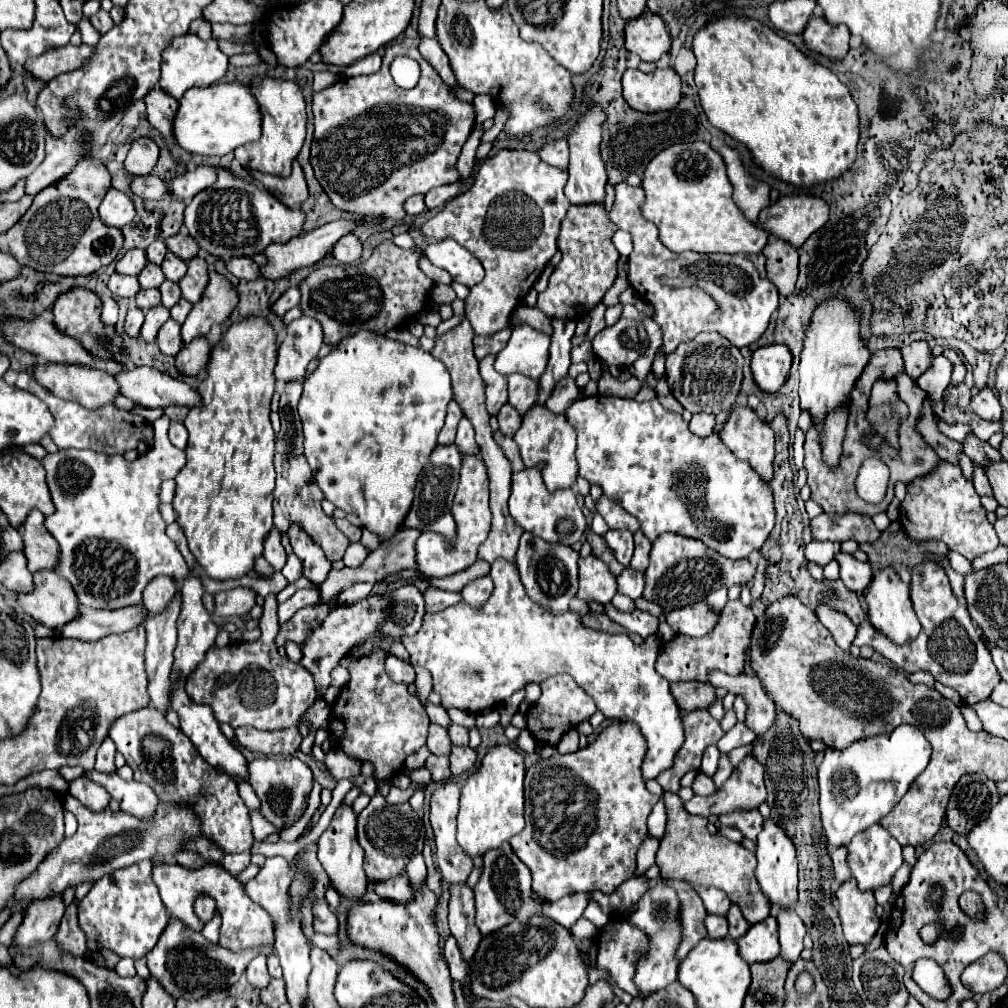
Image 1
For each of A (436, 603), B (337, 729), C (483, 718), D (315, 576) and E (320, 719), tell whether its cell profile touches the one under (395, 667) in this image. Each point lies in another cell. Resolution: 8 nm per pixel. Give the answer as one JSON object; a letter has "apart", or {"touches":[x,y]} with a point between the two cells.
{"A":"apart","B":{"touches":[390,677]},"C":"apart","D":"apart","E":"apart"}

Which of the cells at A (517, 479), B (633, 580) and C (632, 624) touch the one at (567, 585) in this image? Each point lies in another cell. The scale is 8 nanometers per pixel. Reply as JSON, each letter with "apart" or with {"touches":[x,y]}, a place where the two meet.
{"A":{"touches":[546,540]},"B":"apart","C":"apart"}

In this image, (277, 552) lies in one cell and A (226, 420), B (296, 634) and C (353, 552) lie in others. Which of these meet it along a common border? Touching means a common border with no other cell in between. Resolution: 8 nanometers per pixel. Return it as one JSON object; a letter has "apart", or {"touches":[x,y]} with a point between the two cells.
{"A":{"touches":[263,540]},"B":"apart","C":"apart"}

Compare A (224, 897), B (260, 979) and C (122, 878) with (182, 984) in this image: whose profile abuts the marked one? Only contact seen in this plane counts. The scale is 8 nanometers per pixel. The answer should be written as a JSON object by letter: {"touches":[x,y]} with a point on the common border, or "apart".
{"A":{"touches":[244,948]},"B":{"touches":[252,959]},"C":{"touches":[158,936]}}

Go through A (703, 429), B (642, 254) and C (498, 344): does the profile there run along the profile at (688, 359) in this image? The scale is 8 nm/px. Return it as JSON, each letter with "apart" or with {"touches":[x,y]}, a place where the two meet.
{"A":{"touches":[706,412]},"B":{"touches":[707,332]},"C":"apart"}

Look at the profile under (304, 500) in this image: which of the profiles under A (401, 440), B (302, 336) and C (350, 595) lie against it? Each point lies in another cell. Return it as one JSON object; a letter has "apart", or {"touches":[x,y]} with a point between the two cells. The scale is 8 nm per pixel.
{"A":{"touches":[303,445]},"B":{"touches":[291,380]},"C":"apart"}

